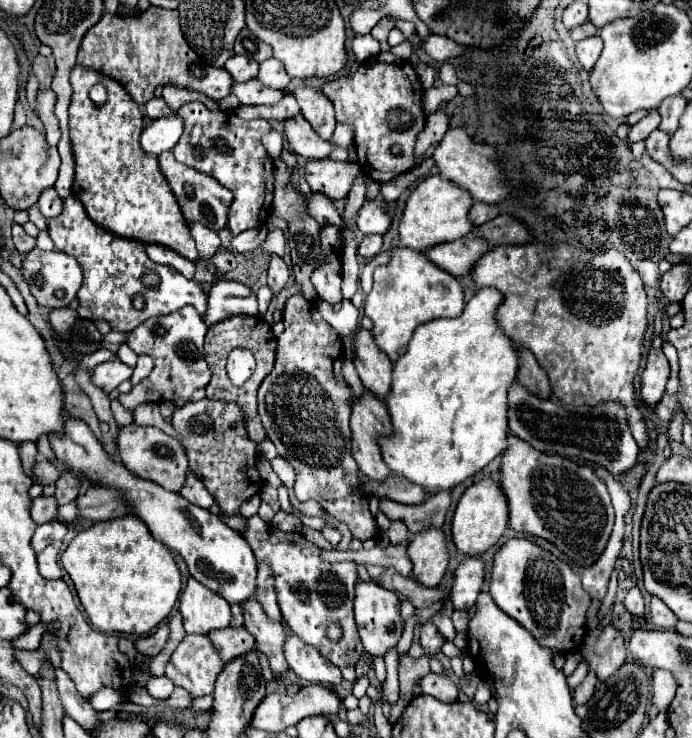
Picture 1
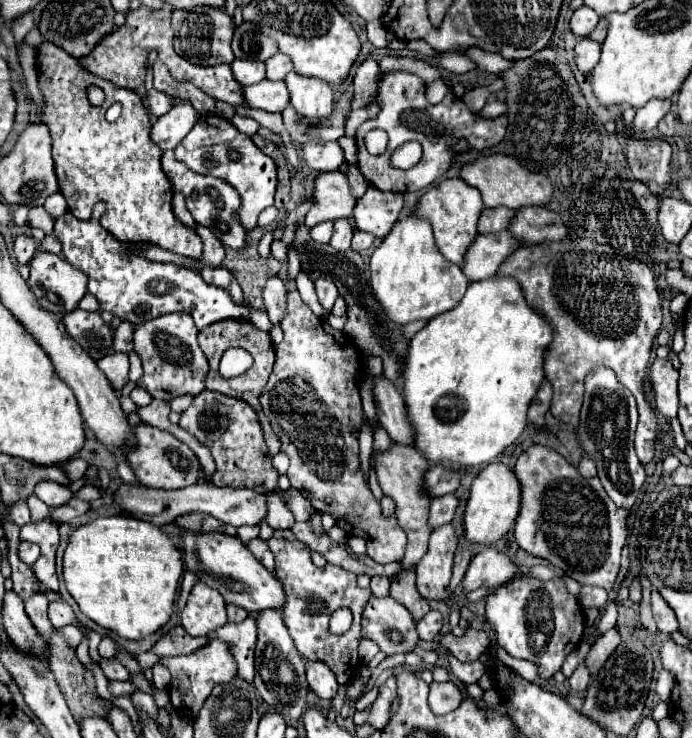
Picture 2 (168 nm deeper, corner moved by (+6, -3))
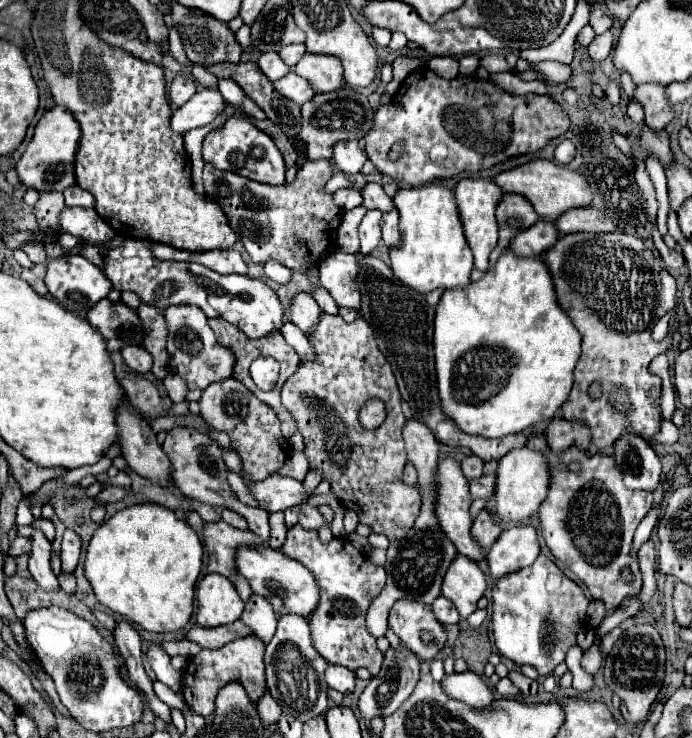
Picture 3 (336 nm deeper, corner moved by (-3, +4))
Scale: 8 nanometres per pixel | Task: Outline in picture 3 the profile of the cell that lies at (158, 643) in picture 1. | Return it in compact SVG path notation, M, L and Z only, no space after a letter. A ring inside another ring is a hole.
M235 620L231 624L217 626L217 628L203 628L199 624L193 624L191 630L185 634L185 640L191 640L201 648L219 648L235 638L245 638L249 634L251 634L251 630L247 626L243 626L241 620Z

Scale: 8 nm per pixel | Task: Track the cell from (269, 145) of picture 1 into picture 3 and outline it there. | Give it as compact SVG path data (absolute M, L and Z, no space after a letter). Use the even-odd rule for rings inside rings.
M227 78L219 80L219 92L229 104L243 104L247 98L245 92L233 80L227 80Z

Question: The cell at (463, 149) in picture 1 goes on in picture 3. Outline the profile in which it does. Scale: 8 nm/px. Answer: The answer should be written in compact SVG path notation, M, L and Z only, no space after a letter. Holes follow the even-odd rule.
M543 158L525 162L521 166L505 170L505 172L499 172L493 178L493 182L499 184L499 188L507 194L525 196L533 204L535 212L545 220L555 220L559 214L563 214L569 208L581 208L581 206L591 204L589 186L579 172L567 170L565 166L559 166L559 164L555 164L551 160L543 160Z

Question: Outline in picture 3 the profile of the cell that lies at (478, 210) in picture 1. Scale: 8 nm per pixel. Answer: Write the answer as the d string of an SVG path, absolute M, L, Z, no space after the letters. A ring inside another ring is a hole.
M503 194L501 202L497 204L495 216L497 216L497 224L499 224L499 244L491 254L491 264L507 248L507 244L509 244L511 236L515 236L515 232L521 232L539 220L539 214L531 208L529 200L519 194Z

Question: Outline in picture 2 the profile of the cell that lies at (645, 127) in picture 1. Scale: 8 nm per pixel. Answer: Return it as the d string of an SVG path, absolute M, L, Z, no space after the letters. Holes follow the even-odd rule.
M652 99L644 107L640 107L636 111L634 129L642 131L642 133L656 129L656 125L660 123L660 119L670 111L670 105L672 105L670 99Z

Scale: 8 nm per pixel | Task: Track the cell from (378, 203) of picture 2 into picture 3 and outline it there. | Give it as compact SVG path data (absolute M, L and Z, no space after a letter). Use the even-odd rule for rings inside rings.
M393 208L383 214L381 218L381 230L383 230L383 242L387 248L399 244L399 210Z

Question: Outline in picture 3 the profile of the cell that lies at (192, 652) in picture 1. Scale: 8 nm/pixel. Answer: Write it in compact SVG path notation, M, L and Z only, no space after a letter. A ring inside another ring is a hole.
M245 636L237 638L217 650L201 650L197 656L193 656L191 668L193 668L193 680L195 682L183 682L183 698L187 706L201 714L201 716L211 716L215 710L215 696L217 692L229 684L229 682L239 682L251 696L251 700L259 700L261 694L265 692L265 664L263 664L263 652L265 646L259 638L255 636Z

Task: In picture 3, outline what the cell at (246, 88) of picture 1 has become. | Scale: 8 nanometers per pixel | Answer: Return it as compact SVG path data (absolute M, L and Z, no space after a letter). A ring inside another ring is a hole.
M289 72L287 76L275 80L273 86L275 86L275 90L277 90L281 96L289 98L291 102L295 102L295 104L299 104L299 106L305 104L307 100L311 100L311 98L315 96L315 92L311 92L311 86L307 84L307 80L303 80L303 78L297 76L295 72Z

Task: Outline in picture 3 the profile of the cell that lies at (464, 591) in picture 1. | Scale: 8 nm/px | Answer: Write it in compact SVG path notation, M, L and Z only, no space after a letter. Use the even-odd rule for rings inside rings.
M513 526L501 532L487 552L487 568L493 580L527 568L539 556L539 540L533 526Z

